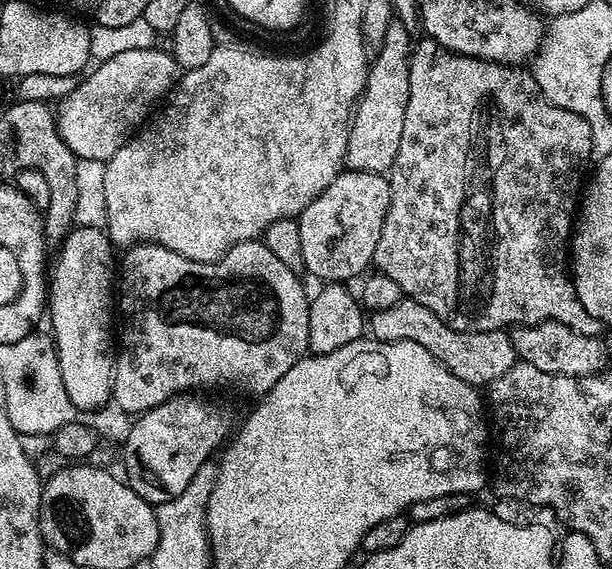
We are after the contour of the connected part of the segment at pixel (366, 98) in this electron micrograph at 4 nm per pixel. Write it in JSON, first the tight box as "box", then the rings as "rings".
{"box":[346,20,413,174],"rings":[[[398,20],[389,24],[381,52],[370,59],[365,88],[355,112],[351,115],[351,131],[347,137],[346,169],[387,174],[397,148],[401,148],[401,132],[405,129],[405,108],[409,108],[409,64],[413,49],[413,35]]]}

